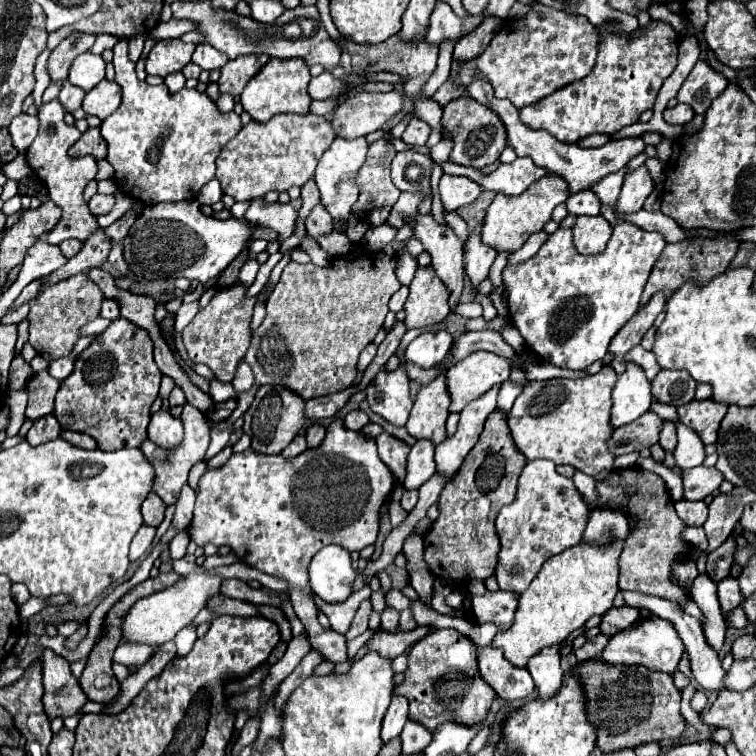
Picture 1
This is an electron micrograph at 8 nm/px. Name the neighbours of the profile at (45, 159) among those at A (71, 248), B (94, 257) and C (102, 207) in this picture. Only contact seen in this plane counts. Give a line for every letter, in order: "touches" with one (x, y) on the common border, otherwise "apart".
A: touches (70, 238)
B: touches (92, 234)
C: touches (90, 210)

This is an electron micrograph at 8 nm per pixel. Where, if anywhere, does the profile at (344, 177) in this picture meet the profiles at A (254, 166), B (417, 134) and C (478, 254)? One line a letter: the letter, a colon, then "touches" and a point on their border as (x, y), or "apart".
A: touches (320, 157)
B: apart
C: apart

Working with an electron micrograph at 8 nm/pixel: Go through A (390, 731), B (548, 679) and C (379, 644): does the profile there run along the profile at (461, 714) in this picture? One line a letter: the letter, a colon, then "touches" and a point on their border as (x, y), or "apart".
A: touches (407, 703)
B: apart
C: touches (418, 640)

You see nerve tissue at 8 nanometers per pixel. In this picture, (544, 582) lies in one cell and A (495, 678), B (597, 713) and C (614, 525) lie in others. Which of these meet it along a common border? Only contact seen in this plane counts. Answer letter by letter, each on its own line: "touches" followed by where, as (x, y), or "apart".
A: touches (506, 658)
B: apart
C: touches (602, 542)

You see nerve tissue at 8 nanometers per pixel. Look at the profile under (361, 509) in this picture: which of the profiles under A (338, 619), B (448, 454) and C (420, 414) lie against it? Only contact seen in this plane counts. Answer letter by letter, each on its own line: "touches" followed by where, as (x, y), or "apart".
A: touches (314, 602)
B: apart
C: apart

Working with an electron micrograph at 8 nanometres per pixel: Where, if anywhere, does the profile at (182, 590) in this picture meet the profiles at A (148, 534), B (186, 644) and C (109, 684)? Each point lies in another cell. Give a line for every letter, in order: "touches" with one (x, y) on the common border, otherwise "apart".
A: apart
B: touches (180, 630)
C: touches (141, 599)

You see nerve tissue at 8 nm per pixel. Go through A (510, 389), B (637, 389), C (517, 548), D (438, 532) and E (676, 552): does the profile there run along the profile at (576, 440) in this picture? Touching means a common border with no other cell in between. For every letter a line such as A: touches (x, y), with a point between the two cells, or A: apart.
A: touches (514, 400)
B: touches (611, 404)
C: touches (543, 458)
D: touches (514, 440)
E: touches (605, 471)

